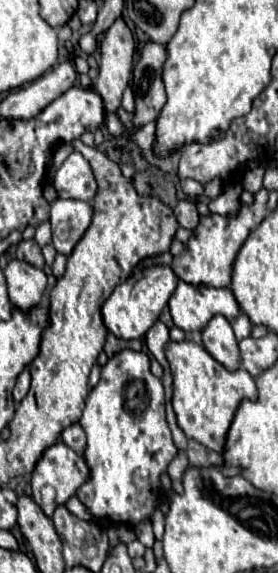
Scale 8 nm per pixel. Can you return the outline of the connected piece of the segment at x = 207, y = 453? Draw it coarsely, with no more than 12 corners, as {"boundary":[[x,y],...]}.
{"boundary":[[189,440],[191,466],[223,464],[219,452]]}

